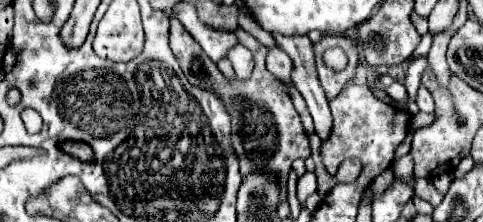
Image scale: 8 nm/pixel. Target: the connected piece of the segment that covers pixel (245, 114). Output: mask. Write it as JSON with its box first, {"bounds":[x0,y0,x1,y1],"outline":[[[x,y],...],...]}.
{"bounds":[170,18,310,202],"outline":[[[172,18],[170,20],[170,48],[180,62],[182,72],[186,74],[188,82],[192,86],[204,88],[208,92],[216,92],[226,106],[230,118],[232,118],[232,146],[234,152],[240,160],[240,174],[272,174],[276,176],[278,188],[280,188],[280,202],[286,200],[286,180],[292,168],[292,162],[298,158],[308,158],[310,156],[310,146],[308,146],[308,136],[302,128],[302,120],[298,112],[294,110],[292,98],[288,94],[288,86],[282,84],[276,76],[272,76],[266,70],[266,56],[268,48],[264,46],[262,54],[262,44],[242,30],[240,26],[234,30],[236,38],[240,42],[246,42],[246,48],[254,56],[254,70],[248,80],[234,78],[232,82],[218,70],[218,66],[204,54],[200,44],[184,30],[184,26]]]}

